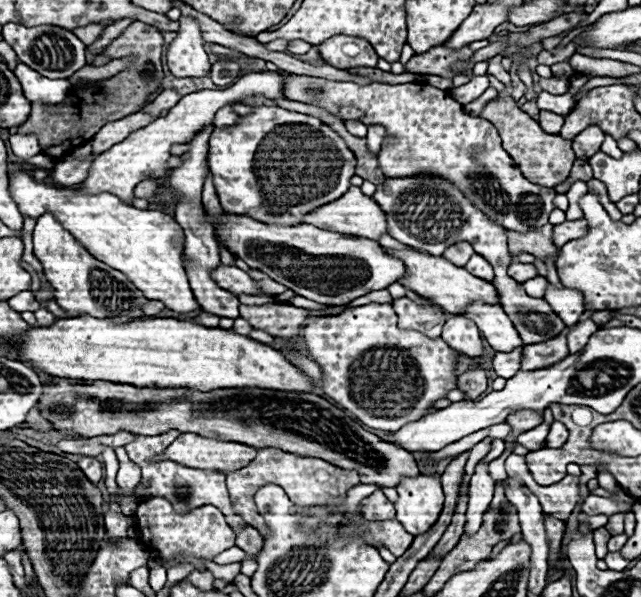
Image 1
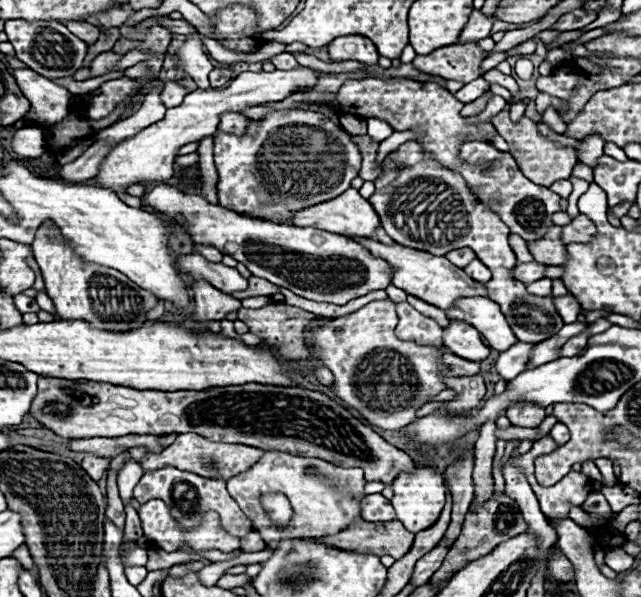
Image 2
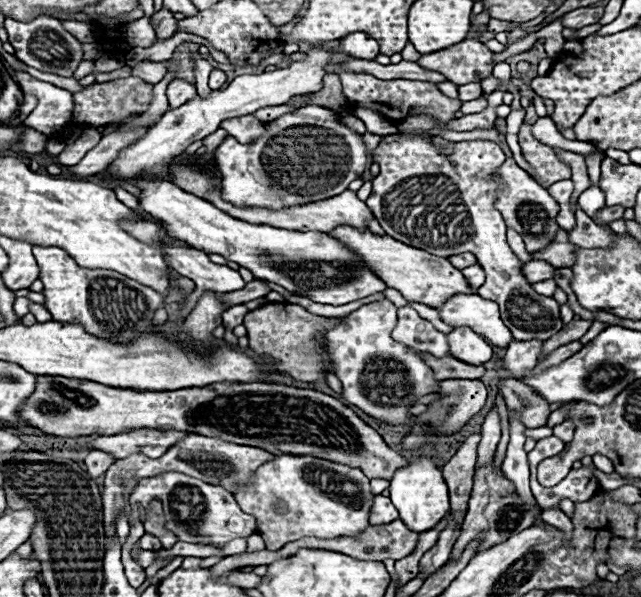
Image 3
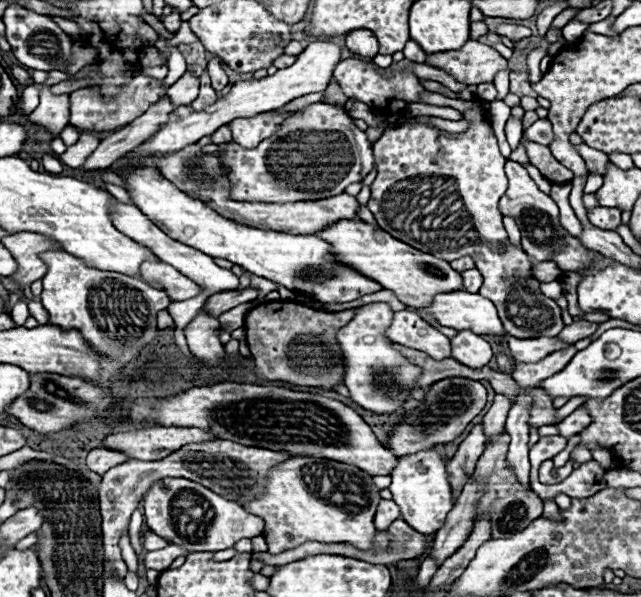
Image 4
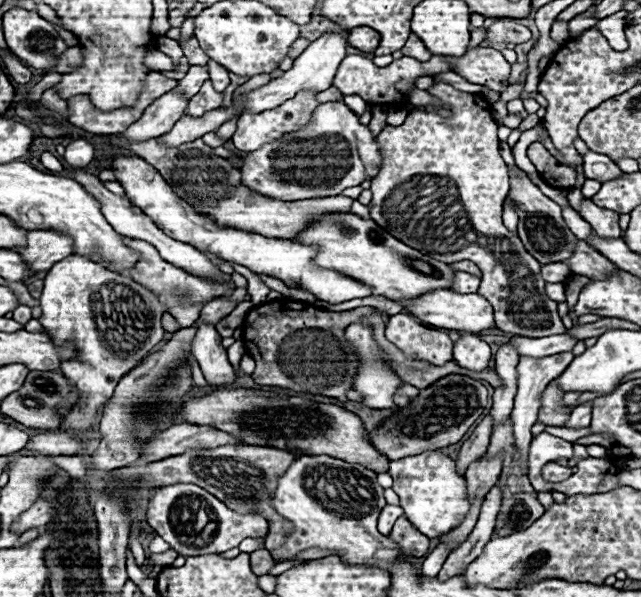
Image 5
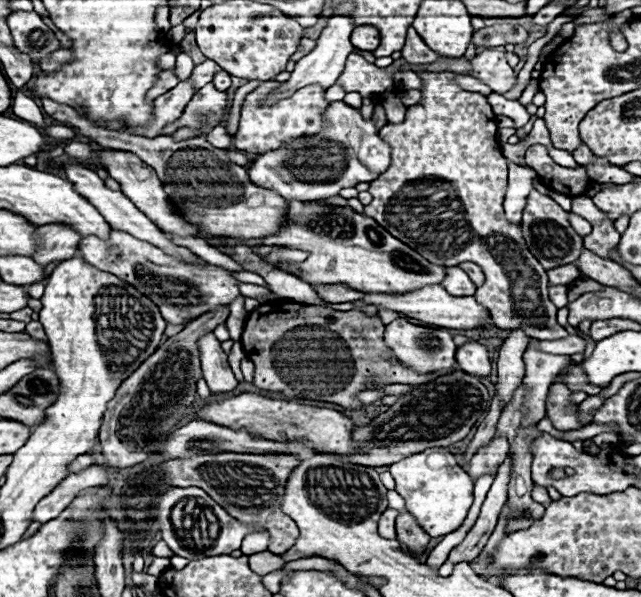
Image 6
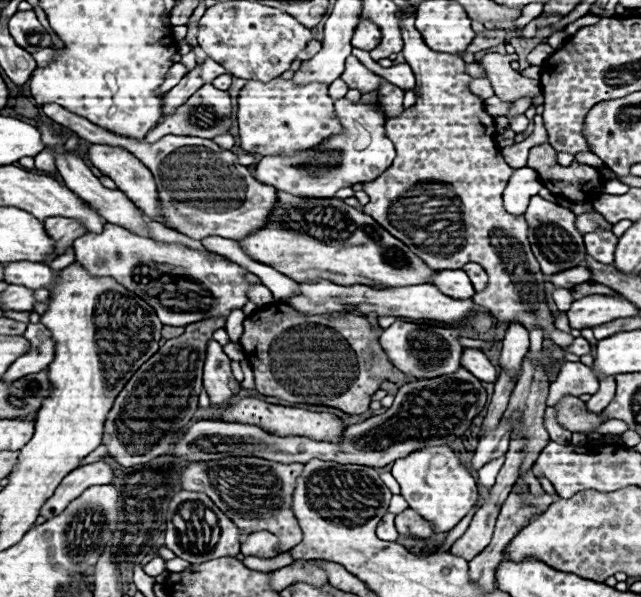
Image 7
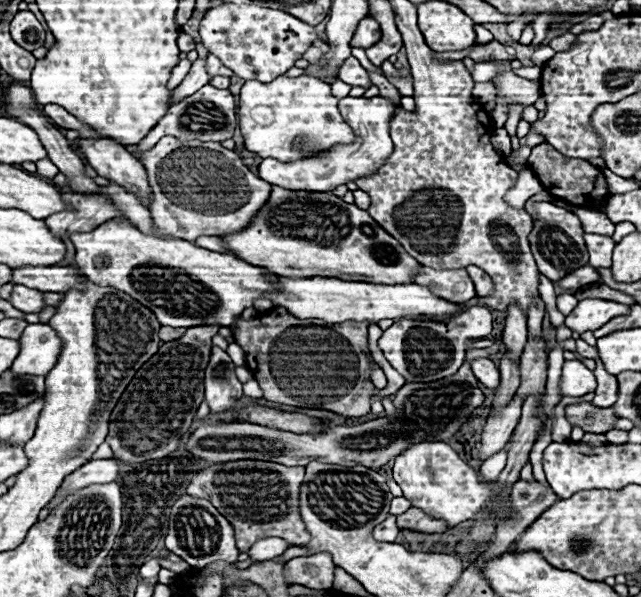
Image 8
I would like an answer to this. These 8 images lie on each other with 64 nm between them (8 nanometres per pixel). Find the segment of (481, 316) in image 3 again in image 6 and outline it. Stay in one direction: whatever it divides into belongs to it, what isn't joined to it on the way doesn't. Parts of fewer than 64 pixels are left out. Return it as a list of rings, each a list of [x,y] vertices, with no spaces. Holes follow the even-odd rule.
[[[424,286],[406,294],[372,294],[364,292],[362,302],[372,304],[376,308],[394,310],[398,314],[406,314],[408,318],[422,320],[426,324],[442,326],[442,328],[454,328],[454,330],[470,330],[470,328],[482,328],[490,322],[490,314],[484,306],[480,306],[474,296],[450,296],[442,286]]]

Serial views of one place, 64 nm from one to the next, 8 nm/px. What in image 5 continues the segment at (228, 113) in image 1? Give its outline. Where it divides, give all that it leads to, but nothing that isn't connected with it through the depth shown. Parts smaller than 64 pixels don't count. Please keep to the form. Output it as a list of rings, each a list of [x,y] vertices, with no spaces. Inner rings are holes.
[[[304,90],[302,94],[296,94],[294,98],[290,98],[290,102],[284,102],[282,106],[278,106],[274,110],[264,110],[258,114],[252,114],[250,110],[246,110],[240,116],[238,128],[232,136],[236,150],[242,150],[242,152],[258,150],[258,146],[264,146],[266,142],[274,142],[274,140],[282,138],[282,134],[290,134],[292,130],[302,130],[302,126],[306,126],[306,122],[310,122],[310,114],[314,114],[314,110],[320,104],[316,100],[316,94],[318,94],[316,90]]]

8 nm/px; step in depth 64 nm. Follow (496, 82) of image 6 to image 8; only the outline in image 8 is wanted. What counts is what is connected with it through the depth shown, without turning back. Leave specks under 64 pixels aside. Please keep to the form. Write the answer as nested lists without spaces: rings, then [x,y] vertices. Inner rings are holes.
[[[512,70],[498,74],[496,78],[500,80],[498,102],[522,104],[526,108],[526,106],[532,106],[540,98],[540,86],[536,82],[530,82],[526,78],[512,74]]]

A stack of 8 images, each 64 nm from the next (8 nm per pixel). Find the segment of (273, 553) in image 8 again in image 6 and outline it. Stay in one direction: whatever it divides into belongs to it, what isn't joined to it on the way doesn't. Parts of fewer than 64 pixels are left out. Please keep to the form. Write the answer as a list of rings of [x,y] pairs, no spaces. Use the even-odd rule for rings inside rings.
[[[266,530],[248,534],[248,536],[242,540],[242,554],[250,556],[250,554],[254,554],[254,552],[266,552],[266,550],[268,550],[268,544],[270,544],[270,534],[268,534]]]

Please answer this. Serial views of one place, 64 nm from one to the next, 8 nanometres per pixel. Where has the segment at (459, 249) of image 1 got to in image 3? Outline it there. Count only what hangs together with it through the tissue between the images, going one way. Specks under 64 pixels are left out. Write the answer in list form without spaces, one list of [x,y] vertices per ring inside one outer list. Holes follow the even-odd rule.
[[[466,252],[466,254],[458,254],[458,256],[452,256],[452,258],[450,258],[450,262],[452,262],[452,266],[454,266],[454,268],[458,268],[458,270],[464,270],[466,266],[474,264],[474,262],[476,262],[476,258],[474,258],[474,254]]]

